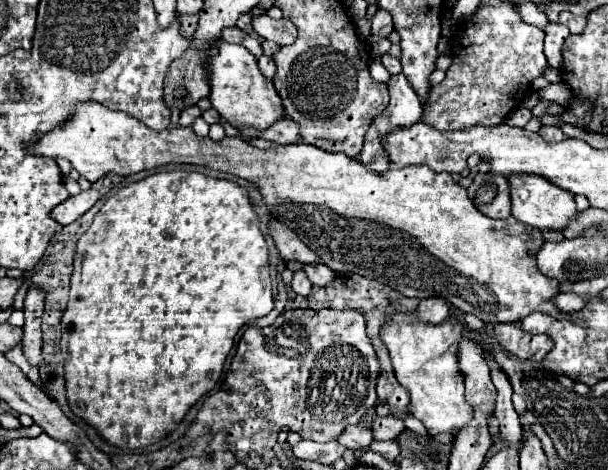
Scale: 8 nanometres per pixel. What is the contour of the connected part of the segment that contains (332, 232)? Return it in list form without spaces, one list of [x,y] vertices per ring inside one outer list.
[[[97,102],[79,104],[77,112],[61,128],[45,134],[35,146],[29,146],[29,152],[55,160],[67,158],[73,168],[91,184],[109,172],[115,172],[117,176],[131,176],[165,164],[195,164],[215,168],[253,182],[259,188],[271,216],[289,226],[301,238],[301,242],[315,250],[321,262],[333,272],[363,274],[369,280],[383,282],[393,290],[419,300],[441,296],[461,312],[475,314],[485,324],[515,324],[531,312],[541,312],[553,318],[569,318],[579,326],[585,326],[585,322],[575,314],[565,314],[557,308],[557,280],[541,276],[537,270],[535,256],[545,242],[541,230],[525,226],[513,216],[505,220],[493,220],[481,214],[469,200],[467,190],[461,188],[451,174],[437,174],[427,166],[393,168],[385,174],[375,174],[345,154],[331,154],[309,144],[259,150],[249,142],[243,142],[239,136],[225,136],[223,140],[213,142],[209,136],[197,136],[193,128],[173,126],[157,132],[147,128],[137,118],[125,112],[107,110]]]

